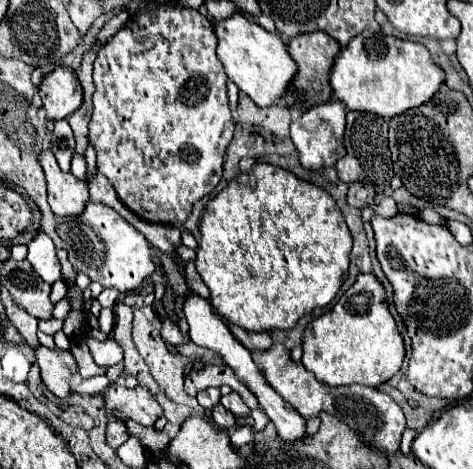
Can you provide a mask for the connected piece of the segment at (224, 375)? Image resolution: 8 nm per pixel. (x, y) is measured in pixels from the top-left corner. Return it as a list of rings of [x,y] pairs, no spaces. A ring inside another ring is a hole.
[[[203,365],[197,371],[191,371],[185,377],[185,393],[195,397],[201,389],[207,387],[221,387],[221,385],[229,385],[233,391],[237,391],[243,401],[247,403],[249,409],[259,409],[259,401],[255,397],[255,393],[249,391],[249,387],[233,373],[233,369],[229,365]]]

